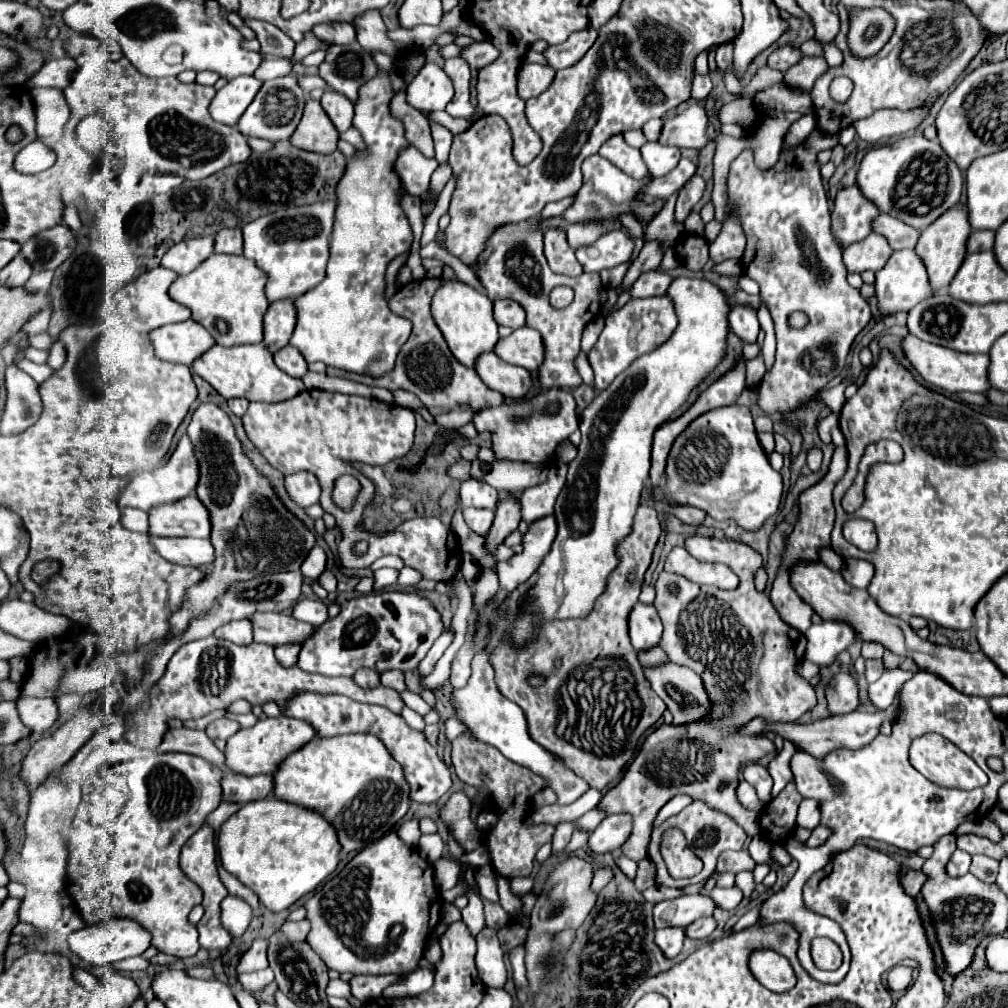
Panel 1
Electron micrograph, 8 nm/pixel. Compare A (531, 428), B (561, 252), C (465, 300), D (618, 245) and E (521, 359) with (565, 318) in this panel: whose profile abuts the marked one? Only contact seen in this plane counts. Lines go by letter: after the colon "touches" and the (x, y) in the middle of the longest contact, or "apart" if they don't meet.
A: touches (558, 387)
B: touches (549, 265)
C: touches (486, 294)
D: touches (590, 272)
E: touches (543, 343)

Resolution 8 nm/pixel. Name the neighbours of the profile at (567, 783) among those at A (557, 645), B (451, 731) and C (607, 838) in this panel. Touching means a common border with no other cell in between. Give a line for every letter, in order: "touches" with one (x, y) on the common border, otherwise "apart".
A: touches (527, 726)
B: touches (463, 723)
C: apart

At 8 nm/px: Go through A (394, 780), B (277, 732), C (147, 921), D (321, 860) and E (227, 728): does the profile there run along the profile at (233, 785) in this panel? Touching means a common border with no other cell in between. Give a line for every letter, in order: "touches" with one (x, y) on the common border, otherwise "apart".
A: touches (273, 784)
B: touches (249, 775)
C: touches (220, 786)
D: touches (257, 799)
E: apart

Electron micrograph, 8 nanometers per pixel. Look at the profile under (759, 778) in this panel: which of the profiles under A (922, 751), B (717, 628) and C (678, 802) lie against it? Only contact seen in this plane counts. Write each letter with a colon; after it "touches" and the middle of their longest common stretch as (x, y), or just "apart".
A: apart
B: touches (745, 765)
C: apart

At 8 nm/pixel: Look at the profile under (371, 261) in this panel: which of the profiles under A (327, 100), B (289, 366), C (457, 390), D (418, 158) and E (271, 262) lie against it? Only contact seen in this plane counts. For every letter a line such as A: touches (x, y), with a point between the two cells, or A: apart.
A: touches (353, 115)
B: touches (299, 352)
C: touches (397, 353)
D: touches (396, 172)
E: touches (327, 259)

